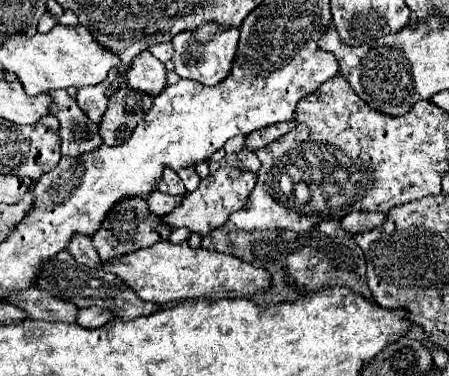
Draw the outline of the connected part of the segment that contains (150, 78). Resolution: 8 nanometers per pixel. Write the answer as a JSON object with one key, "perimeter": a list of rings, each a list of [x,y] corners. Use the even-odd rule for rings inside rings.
{"perimeter":[[[142,51],[132,61],[126,83],[136,91],[158,95],[166,87],[166,67],[150,51]]]}

